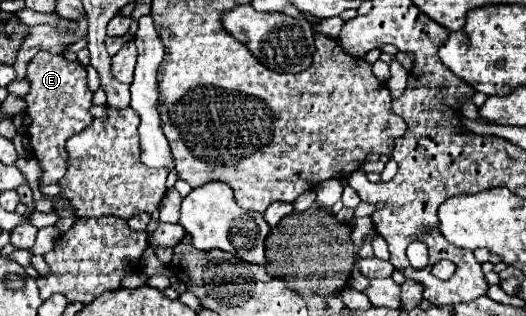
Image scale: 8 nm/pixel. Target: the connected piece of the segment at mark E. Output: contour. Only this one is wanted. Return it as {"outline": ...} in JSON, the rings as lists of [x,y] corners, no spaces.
{"outline":[[[42,51],[30,61],[26,77],[30,81],[30,93],[24,101],[28,103],[26,113],[32,117],[32,125],[26,131],[32,141],[32,153],[44,169],[40,183],[58,183],[66,171],[66,141],[92,123],[92,115],[88,115],[92,91],[86,87],[86,69],[78,61],[72,63],[62,55]]]}

